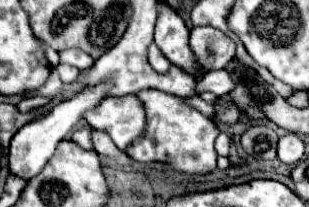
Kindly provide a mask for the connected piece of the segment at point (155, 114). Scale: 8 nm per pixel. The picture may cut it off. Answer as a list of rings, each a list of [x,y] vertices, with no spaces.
[[[157,89],[139,91],[137,97],[147,99],[143,101],[147,121],[145,121],[143,135],[125,149],[125,153],[131,159],[139,163],[153,163],[153,161],[167,163],[175,171],[187,173],[187,175],[205,175],[217,167],[217,155],[213,149],[213,143],[219,135],[219,127],[215,121],[209,121],[197,109],[187,105],[181,97],[175,97]]]

